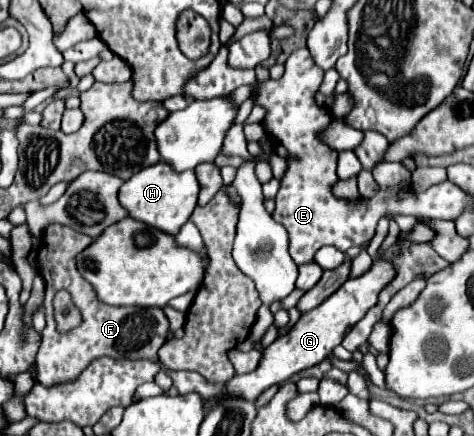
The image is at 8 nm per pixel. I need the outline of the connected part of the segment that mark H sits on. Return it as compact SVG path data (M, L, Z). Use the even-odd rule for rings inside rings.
M158 162L152 168L144 168L136 172L130 180L126 180L120 188L118 200L120 204L128 210L130 218L144 222L152 228L160 228L162 232L176 236L180 228L188 222L192 210L196 208L196 198L198 198L198 180L194 170L186 172L172 172L168 164Z

